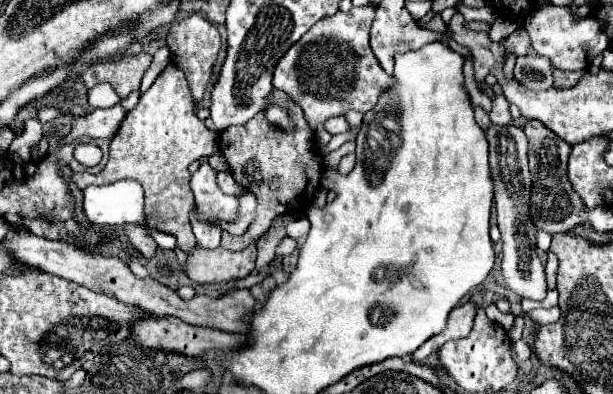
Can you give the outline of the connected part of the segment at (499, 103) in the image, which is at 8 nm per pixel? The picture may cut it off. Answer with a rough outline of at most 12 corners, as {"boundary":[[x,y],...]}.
{"boundary":[[503,93],[493,99],[489,113],[495,125],[509,125],[513,117]]}

